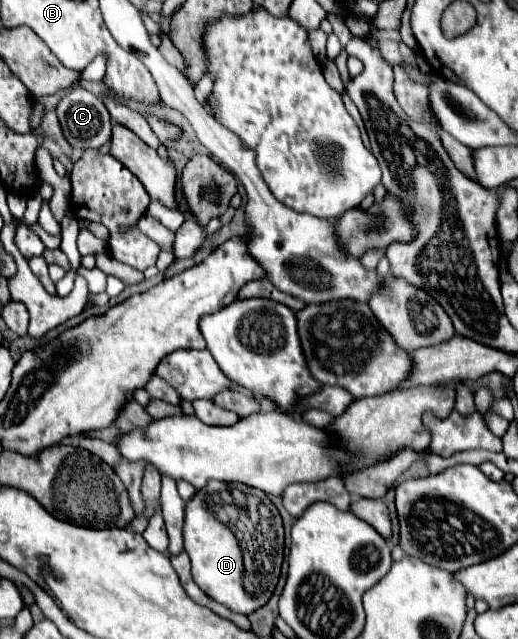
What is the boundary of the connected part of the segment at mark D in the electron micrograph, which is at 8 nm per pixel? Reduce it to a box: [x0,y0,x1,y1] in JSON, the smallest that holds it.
[183,481,283,615]

